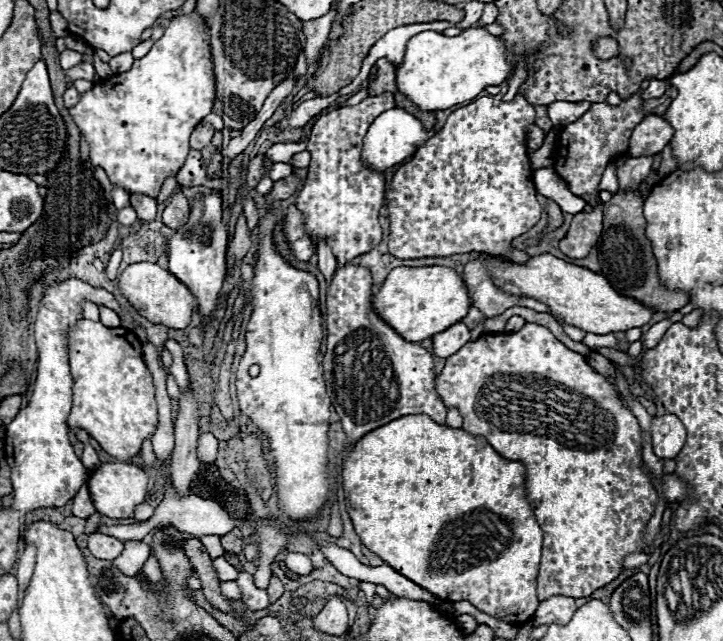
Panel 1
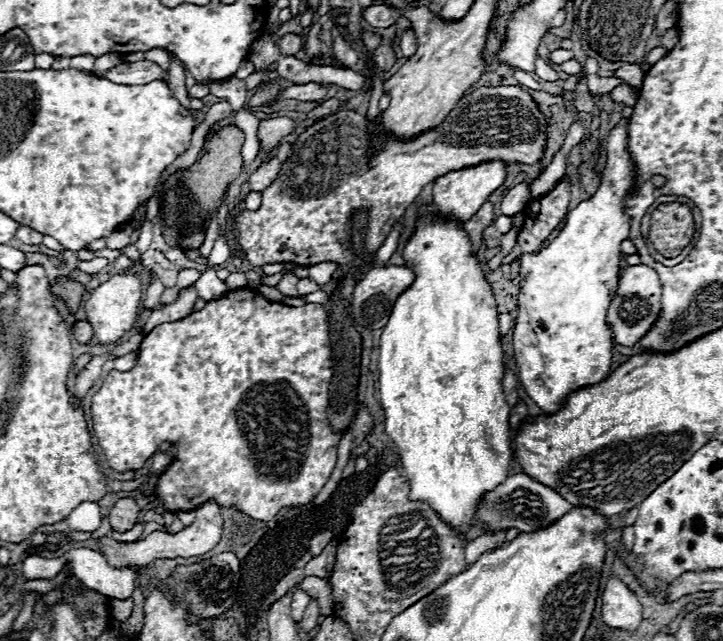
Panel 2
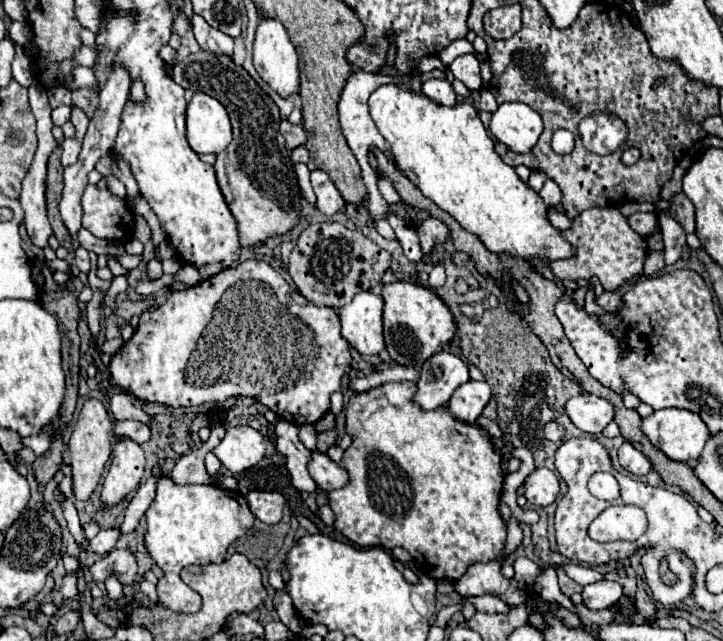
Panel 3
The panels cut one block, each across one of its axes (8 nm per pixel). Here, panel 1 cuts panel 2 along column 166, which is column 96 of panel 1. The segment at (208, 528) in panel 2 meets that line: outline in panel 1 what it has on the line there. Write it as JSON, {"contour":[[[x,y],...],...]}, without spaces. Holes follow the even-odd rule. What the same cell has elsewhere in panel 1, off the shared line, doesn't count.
{"contour":[[[90,534],[88,538],[88,550],[92,552],[92,556],[96,556],[98,560],[114,560],[116,556],[120,556],[124,544],[112,536],[104,536],[104,534]]]}

